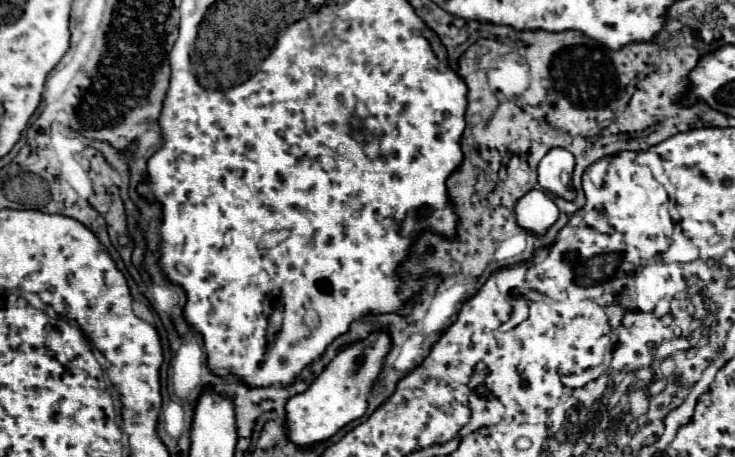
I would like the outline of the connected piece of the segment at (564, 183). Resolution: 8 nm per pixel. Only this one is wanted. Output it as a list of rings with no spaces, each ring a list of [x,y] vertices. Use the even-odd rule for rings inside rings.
[[[551,149],[539,163],[539,185],[553,197],[573,201],[577,195],[571,185],[573,169],[575,157],[567,149]]]

